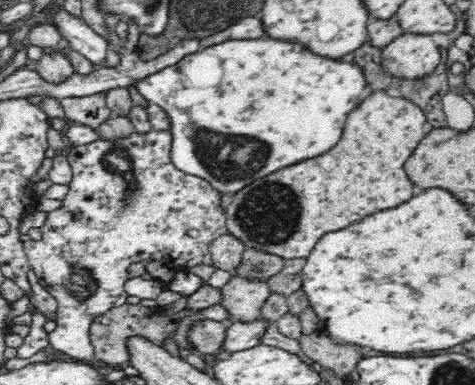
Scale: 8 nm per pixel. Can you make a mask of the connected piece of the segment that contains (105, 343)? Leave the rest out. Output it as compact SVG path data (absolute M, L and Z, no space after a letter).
M125 303L112 311L105 312L91 324L91 343L94 347L95 358L111 366L116 366L122 362L127 362L130 355L126 348L126 340L128 337L141 336L143 339L151 340L157 345L161 345L168 333L173 333L177 323L183 317L192 314L189 310L182 309L173 318L168 319L160 316L161 308L145 308L139 304Z

